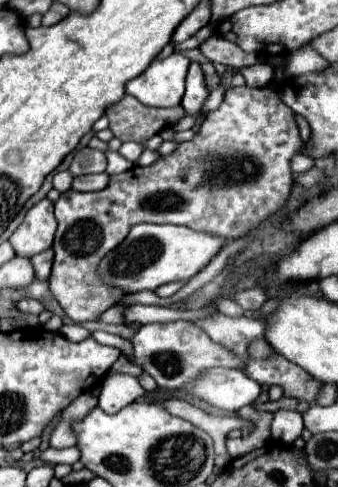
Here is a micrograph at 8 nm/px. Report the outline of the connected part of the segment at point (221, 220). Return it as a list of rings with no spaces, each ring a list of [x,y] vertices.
[[[232,87],[224,93],[224,101],[220,103],[220,107],[216,111],[210,111],[202,123],[200,123],[200,129],[198,133],[190,139],[190,141],[182,141],[178,143],[178,147],[170,153],[170,155],[164,155],[160,157],[156,163],[148,165],[148,167],[132,167],[130,171],[124,171],[120,175],[112,175],[110,177],[110,185],[102,191],[96,191],[96,193],[80,193],[80,191],[66,191],[60,195],[58,203],[56,203],[56,221],[58,221],[58,231],[56,231],[56,239],[54,239],[54,265],[52,265],[52,275],[48,279],[48,287],[50,287],[50,293],[52,297],[60,303],[60,307],[66,311],[68,317],[72,317],[72,321],[76,323],[84,323],[84,321],[96,321],[100,317],[100,313],[104,313],[106,309],[110,309],[112,305],[116,305],[120,301],[120,297],[124,295],[122,289],[116,289],[116,287],[108,287],[100,275],[98,275],[98,265],[100,261],[112,251],[116,249],[130,233],[130,229],[138,223],[174,223],[174,225],[188,225],[196,231],[212,231],[214,235],[224,235],[226,239],[238,239],[242,235],[246,235],[250,229],[254,229],[256,225],[260,225],[264,219],[268,219],[270,215],[274,215],[284,203],[286,199],[290,197],[290,191],[292,191],[292,185],[294,185],[294,173],[290,169],[290,161],[294,155],[298,155],[302,151],[304,143],[300,139],[300,133],[298,133],[298,125],[294,121],[294,111],[290,107],[286,107],[282,103],[282,99],[278,97],[276,91],[272,89],[266,89],[266,91],[256,91],[256,89],[250,89],[250,87]]]

